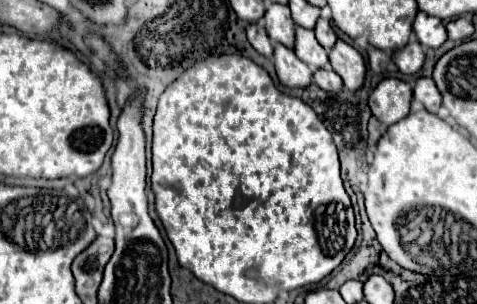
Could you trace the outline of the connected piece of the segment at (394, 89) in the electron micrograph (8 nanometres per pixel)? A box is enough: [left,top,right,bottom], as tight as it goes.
[369,78,411,126]

